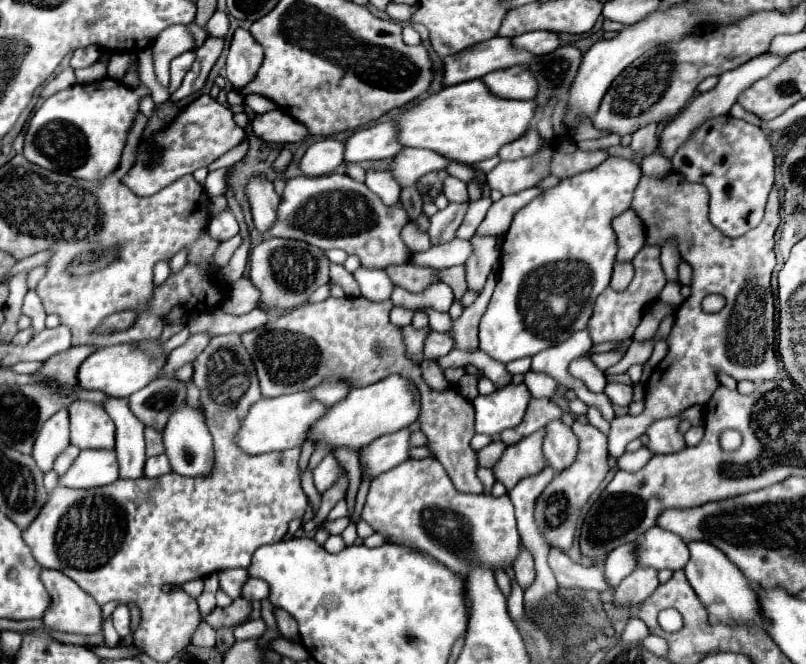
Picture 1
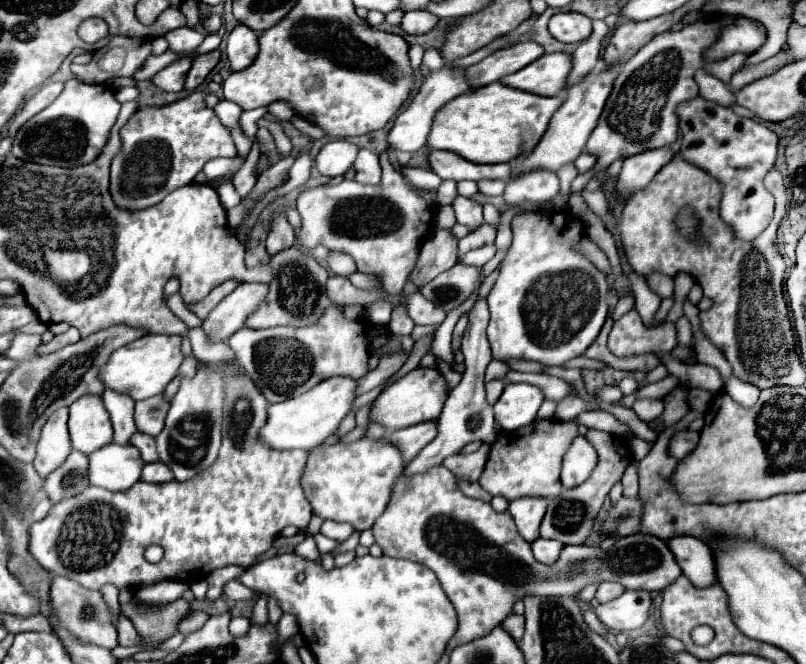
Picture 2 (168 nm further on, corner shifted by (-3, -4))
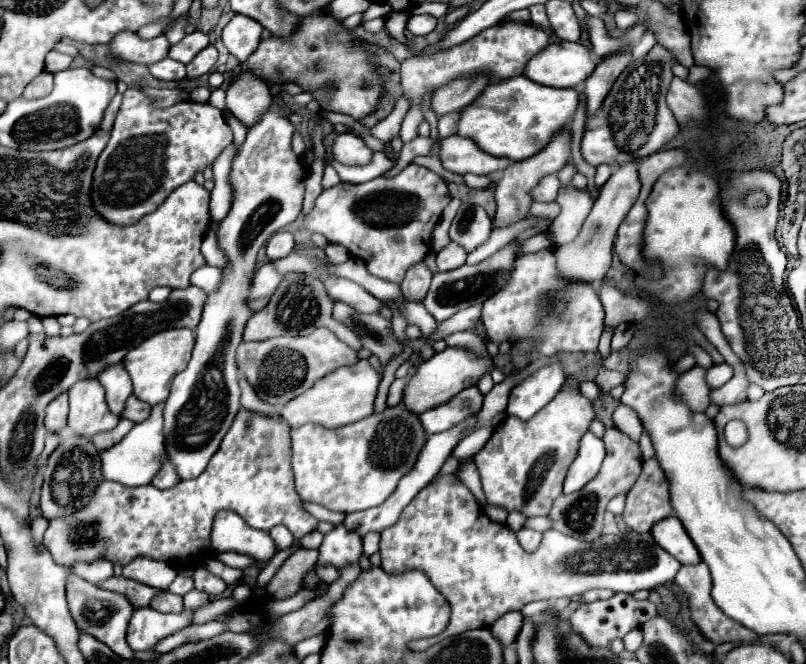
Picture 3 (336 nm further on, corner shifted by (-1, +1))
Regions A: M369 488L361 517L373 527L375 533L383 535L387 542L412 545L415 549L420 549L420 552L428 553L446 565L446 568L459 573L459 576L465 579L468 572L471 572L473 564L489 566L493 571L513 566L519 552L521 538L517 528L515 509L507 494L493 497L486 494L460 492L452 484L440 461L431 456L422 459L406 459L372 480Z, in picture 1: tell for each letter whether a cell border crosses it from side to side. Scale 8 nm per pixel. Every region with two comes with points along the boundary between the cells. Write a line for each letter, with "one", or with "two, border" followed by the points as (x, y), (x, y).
A: one

